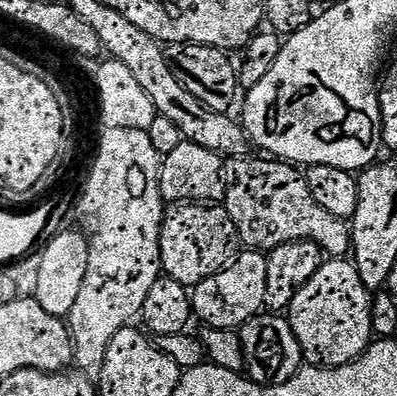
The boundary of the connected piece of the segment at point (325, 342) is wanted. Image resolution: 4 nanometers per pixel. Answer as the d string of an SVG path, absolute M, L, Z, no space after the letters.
M326 259L310 279L293 290L288 320L290 329L296 335L298 347L307 362L323 367L347 365L349 361L361 356L372 343L374 333L370 318L372 293L360 279L358 269L350 259Z

